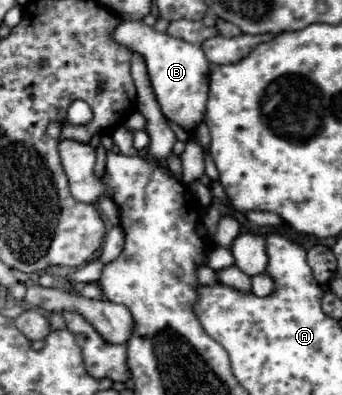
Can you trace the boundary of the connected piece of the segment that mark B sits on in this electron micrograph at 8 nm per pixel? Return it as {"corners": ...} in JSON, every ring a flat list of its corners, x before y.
{"corners":[[122,17,122,23,116,27,114,39,124,47,128,47,130,51,144,55,148,65,148,75,154,93,158,97,158,103,162,107,162,113,166,115,166,119,180,125,184,131,194,133,206,113,208,85,210,85,210,71,212,71,202,47,192,45,184,39,170,37,166,33,158,33,156,29,144,25,142,21,130,21,126,17]]}

